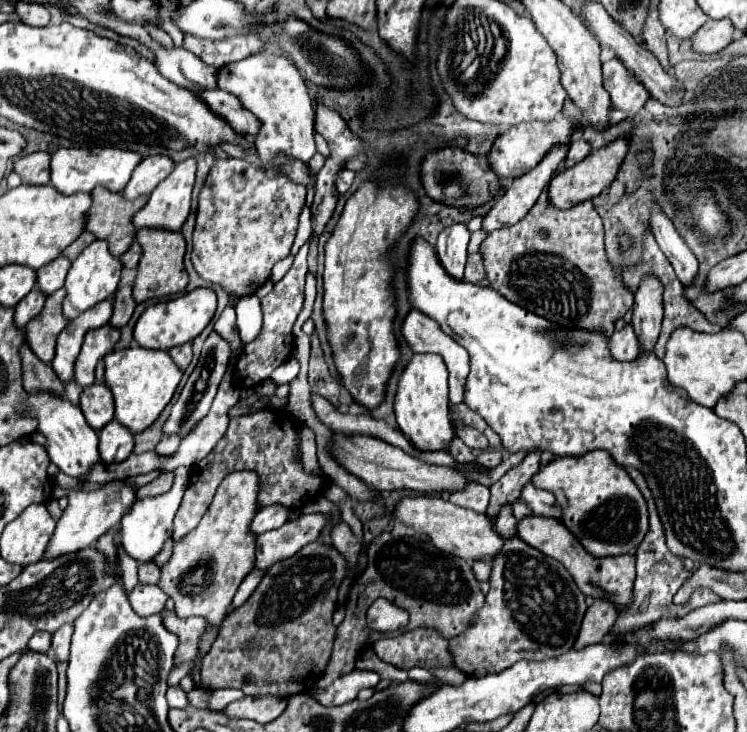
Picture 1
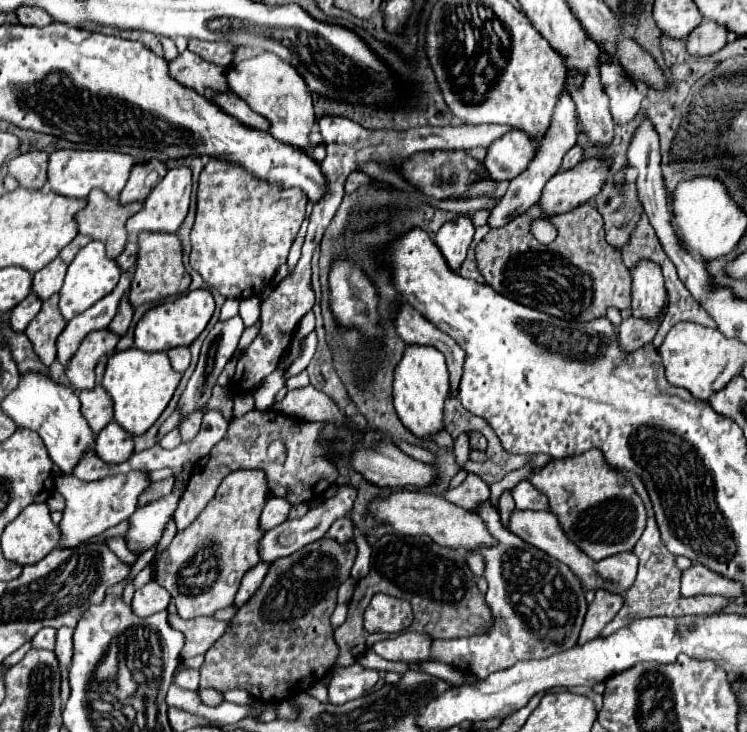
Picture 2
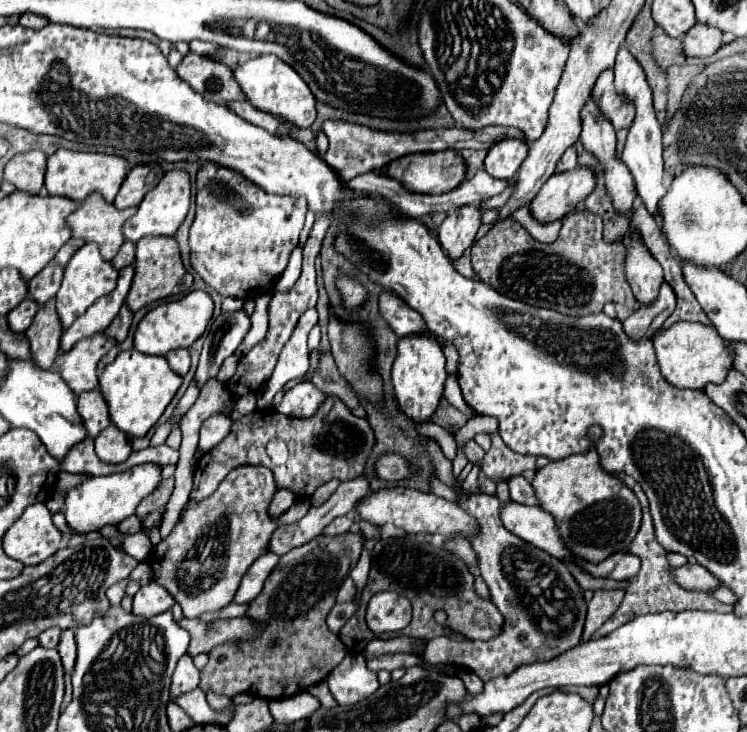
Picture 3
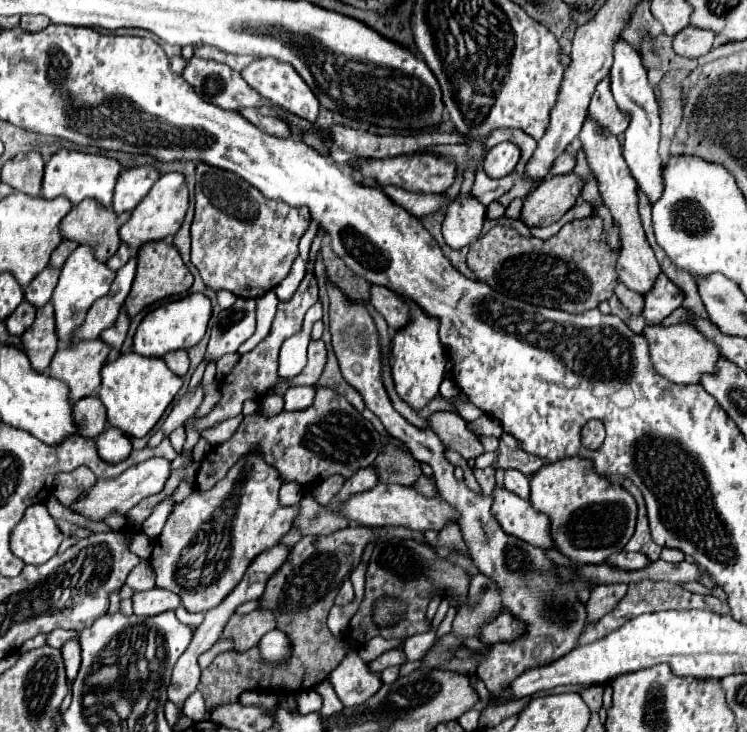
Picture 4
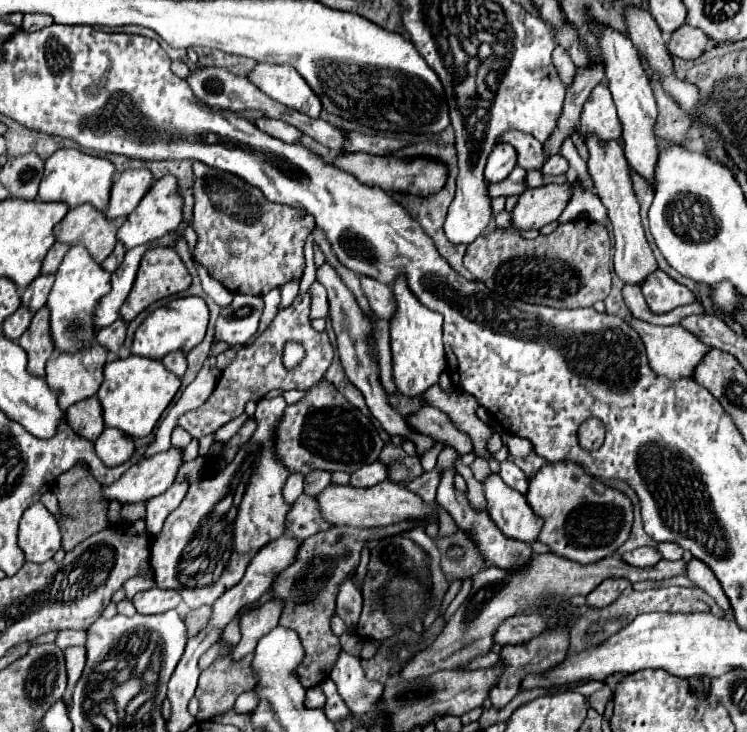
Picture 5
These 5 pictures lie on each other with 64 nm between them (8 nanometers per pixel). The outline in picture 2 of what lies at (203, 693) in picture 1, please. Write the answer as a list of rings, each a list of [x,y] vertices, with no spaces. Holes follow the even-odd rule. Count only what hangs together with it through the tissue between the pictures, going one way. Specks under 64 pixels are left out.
[[[200,690],[200,698],[208,706],[218,706],[218,704],[224,702],[224,696],[220,692],[216,692],[216,690]]]

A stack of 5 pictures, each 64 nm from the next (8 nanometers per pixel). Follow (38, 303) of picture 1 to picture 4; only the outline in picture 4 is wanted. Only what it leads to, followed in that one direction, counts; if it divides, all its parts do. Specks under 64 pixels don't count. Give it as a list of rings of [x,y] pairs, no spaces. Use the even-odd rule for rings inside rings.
[[[22,302],[16,312],[12,312],[12,316],[6,318],[6,330],[12,334],[12,336],[22,336],[22,332],[26,332],[30,328],[30,324],[34,322],[34,316],[36,316],[36,308],[28,302]]]

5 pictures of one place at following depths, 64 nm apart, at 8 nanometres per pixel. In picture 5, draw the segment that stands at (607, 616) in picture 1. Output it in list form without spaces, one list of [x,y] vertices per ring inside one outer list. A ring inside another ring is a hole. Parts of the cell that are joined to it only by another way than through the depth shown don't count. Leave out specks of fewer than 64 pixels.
[[[608,578],[586,596],[586,604],[592,606],[592,608],[604,608],[604,606],[612,604],[628,588],[630,588],[628,580],[624,580],[624,578]]]

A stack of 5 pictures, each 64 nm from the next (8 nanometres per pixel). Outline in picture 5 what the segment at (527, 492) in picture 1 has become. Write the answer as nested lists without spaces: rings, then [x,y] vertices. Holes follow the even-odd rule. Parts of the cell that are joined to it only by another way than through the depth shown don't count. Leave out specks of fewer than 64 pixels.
[[[510,460],[500,462],[500,472],[498,472],[498,476],[500,476],[510,488],[526,494],[526,490],[528,490],[528,478],[524,476],[524,472],[522,472],[514,462],[510,462]]]

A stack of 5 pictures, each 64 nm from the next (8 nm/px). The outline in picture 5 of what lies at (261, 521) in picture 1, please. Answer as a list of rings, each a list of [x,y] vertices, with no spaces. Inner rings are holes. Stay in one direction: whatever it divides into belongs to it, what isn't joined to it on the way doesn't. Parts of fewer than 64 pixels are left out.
[[[296,472],[290,474],[290,478],[288,478],[286,486],[284,486],[284,500],[288,504],[296,502],[296,498],[302,494],[302,482],[304,482],[304,476],[302,474],[296,474]]]

